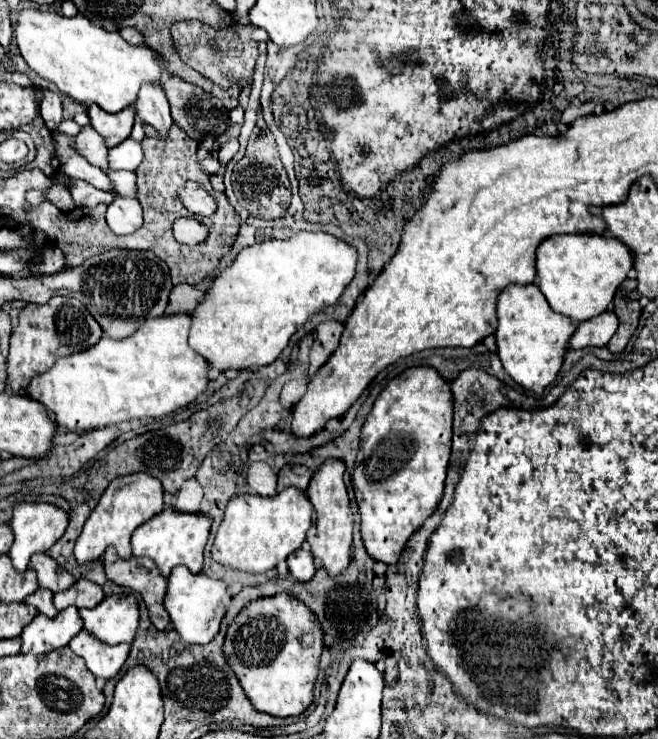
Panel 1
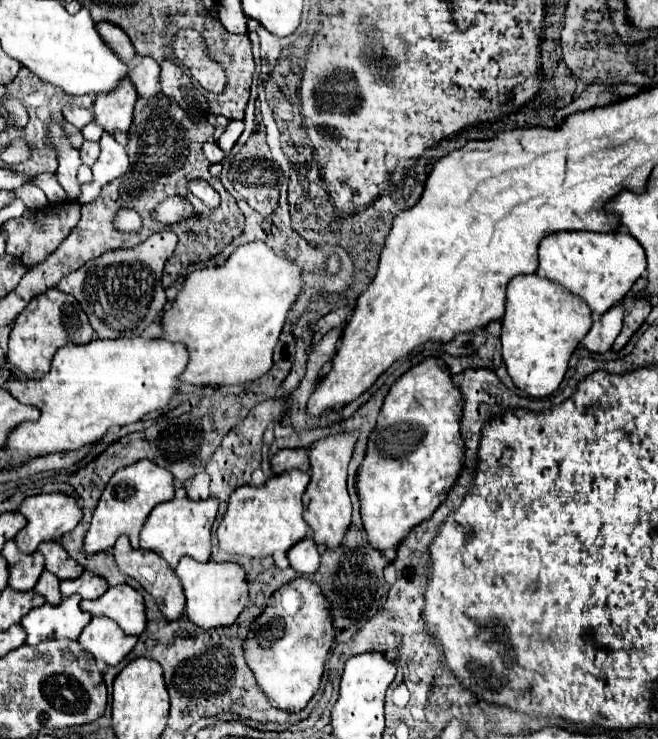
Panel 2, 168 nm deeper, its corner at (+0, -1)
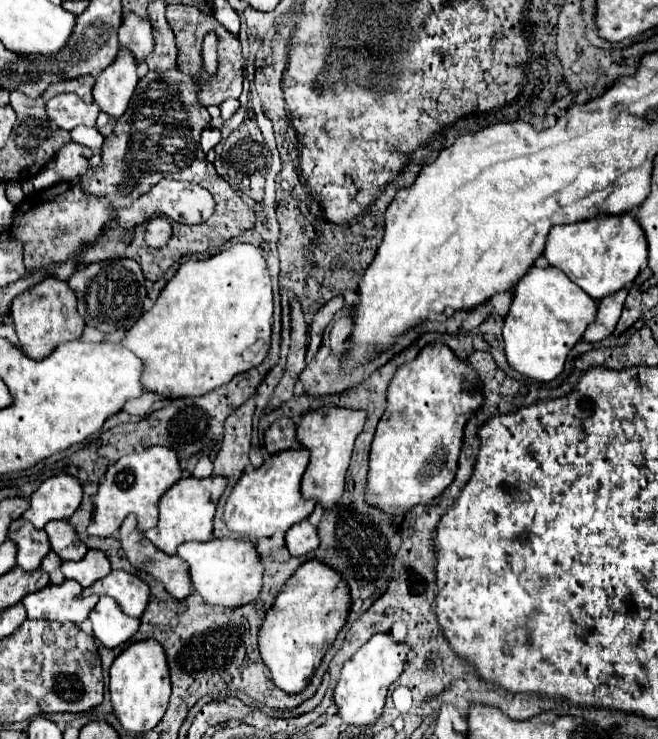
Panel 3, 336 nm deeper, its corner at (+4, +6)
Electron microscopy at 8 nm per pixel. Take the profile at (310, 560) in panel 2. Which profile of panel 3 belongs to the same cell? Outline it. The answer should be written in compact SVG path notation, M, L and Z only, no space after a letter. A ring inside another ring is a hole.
M302 521L286 531L286 547L294 557L308 555L318 547L318 533L310 521Z

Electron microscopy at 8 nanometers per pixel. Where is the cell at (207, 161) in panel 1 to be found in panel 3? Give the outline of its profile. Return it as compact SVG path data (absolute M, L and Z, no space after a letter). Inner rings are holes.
M210 127L204 129L202 131L202 149L204 149L204 153L210 151L216 143L220 143L220 139L222 137L220 137L220 131L218 129L210 129Z

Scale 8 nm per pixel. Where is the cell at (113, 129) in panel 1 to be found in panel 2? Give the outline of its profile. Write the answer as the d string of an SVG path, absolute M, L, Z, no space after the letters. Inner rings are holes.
M122 80L122 84L114 92L96 96L92 106L94 122L110 134L128 132L132 124L132 110L134 110L136 98L138 96L134 86L128 80Z

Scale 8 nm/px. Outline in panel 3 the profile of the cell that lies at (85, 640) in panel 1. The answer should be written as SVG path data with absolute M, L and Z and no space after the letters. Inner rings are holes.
M100 597L90 619L94 625L94 637L108 649L126 643L140 627L140 619L126 617L112 597Z

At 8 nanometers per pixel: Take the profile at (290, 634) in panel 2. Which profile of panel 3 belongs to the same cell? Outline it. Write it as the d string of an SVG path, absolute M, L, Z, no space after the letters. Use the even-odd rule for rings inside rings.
M310 559L296 569L296 573L286 581L280 595L276 597L276 603L272 605L272 609L266 613L266 619L264 619L264 625L260 627L260 637L258 637L260 655L266 667L272 671L272 681L276 687L280 687L286 693L300 693L310 683L310 677L314 675L322 657L326 655L336 635L344 627L350 607L352 607L350 589L346 589L346 583L342 581L342 577L338 577L338 573L334 573L334 569L322 565L322 561L318 559Z

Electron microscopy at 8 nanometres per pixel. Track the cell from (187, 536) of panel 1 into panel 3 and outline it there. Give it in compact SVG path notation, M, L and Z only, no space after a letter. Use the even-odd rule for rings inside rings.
M192 475L174 483L166 495L160 499L160 521L156 527L148 529L144 535L164 553L174 555L176 547L186 541L208 541L214 529L214 513L220 495L226 489L226 477L202 477L196 479Z

